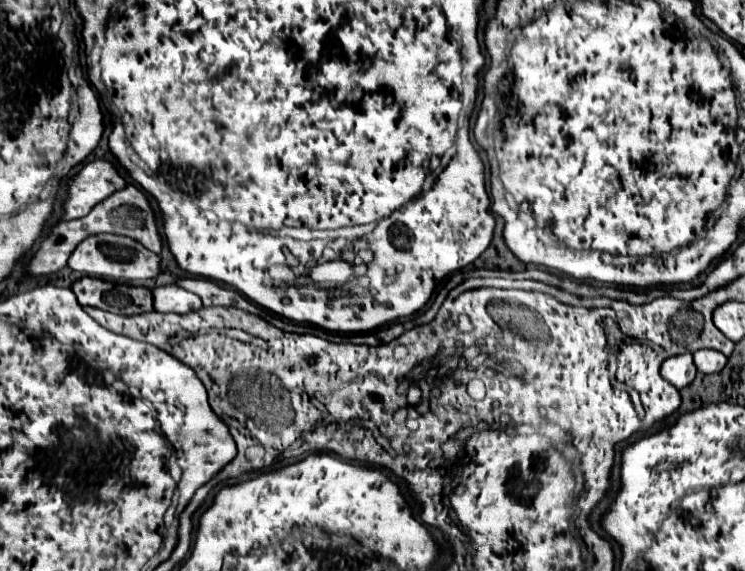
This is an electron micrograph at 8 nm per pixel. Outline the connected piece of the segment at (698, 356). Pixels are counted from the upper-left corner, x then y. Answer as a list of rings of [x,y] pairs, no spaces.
[[[697,350],[693,354],[693,362],[699,372],[713,374],[713,372],[723,370],[723,366],[727,364],[727,358],[725,358],[725,354],[717,352],[717,350]]]

